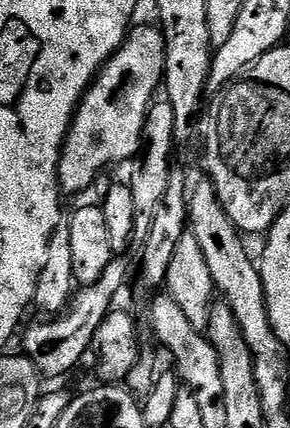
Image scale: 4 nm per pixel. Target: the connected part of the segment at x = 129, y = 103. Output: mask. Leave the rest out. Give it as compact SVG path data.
M135 24L127 33L124 43L106 61L106 66L99 71L94 82L86 88L86 94L78 104L78 110L70 124L66 142L62 144L62 154L58 164L58 185L67 198L82 193L94 185L94 180L109 165L118 165L121 161L130 161L139 156L144 148L142 132L146 126L146 116L150 106L156 100L154 92L159 91L165 75L166 47L163 32L157 24Z

